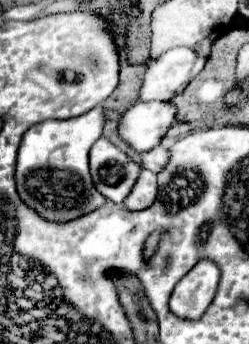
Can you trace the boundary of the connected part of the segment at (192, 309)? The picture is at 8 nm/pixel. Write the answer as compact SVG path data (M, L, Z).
M202 258L202 262L198 262L192 272L188 272L182 282L176 284L170 298L170 310L180 318L200 318L212 304L218 282L220 268L210 258Z

